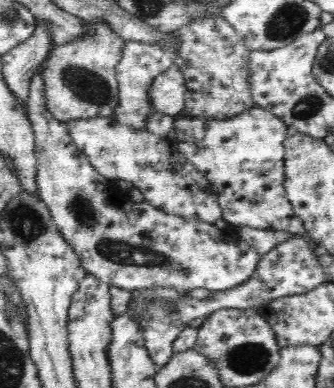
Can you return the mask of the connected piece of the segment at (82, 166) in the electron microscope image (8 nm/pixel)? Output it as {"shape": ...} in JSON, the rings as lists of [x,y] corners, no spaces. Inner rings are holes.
{"shape":[[[42,69],[37,70],[33,75],[30,82],[30,91],[28,96],[26,109],[28,110],[29,120],[32,122],[32,129],[35,133],[35,155],[37,155],[37,192],[38,197],[46,204],[46,207],[51,213],[55,226],[59,229],[61,236],[67,241],[67,245],[75,251],[75,255],[81,259],[81,265],[83,269],[95,276],[99,281],[105,282],[109,286],[115,286],[122,290],[151,290],[151,288],[173,288],[178,292],[185,293],[190,292],[196,288],[205,288],[212,292],[225,292],[225,290],[231,290],[235,286],[241,286],[249,282],[249,278],[253,278],[253,274],[257,272],[257,266],[259,266],[259,253],[255,251],[248,243],[242,240],[241,237],[237,238],[237,234],[233,232],[233,236],[229,236],[229,230],[227,232],[224,229],[219,229],[214,224],[203,222],[198,218],[183,218],[175,214],[165,214],[161,209],[149,204],[147,201],[135,203],[130,199],[117,199],[115,195],[119,190],[116,183],[112,179],[108,179],[106,176],[99,174],[97,169],[90,163],[88,156],[83,154],[77,146],[74,145],[72,138],[69,136],[69,131],[65,122],[59,122],[47,109],[47,97],[45,97],[45,83],[43,82]]]}

